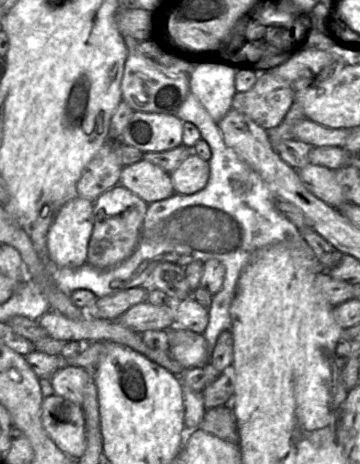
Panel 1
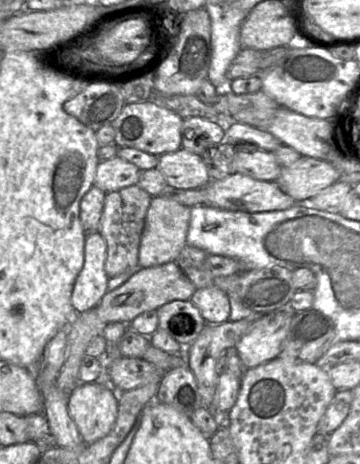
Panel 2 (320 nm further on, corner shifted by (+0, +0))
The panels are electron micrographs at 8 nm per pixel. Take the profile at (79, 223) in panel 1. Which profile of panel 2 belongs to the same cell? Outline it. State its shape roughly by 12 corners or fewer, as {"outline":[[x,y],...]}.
{"outline":[[86,235],[84,265],[71,295],[78,313],[108,292],[107,246]]}

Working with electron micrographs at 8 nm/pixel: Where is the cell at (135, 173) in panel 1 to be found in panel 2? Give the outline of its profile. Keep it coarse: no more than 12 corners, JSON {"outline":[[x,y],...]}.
{"outline":[[116,155],[98,163],[94,185],[105,193],[137,184],[136,165]]}

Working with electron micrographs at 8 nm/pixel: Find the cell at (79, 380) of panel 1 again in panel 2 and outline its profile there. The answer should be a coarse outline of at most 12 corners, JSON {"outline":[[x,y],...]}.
{"outline":[[82,382],[67,407],[87,444],[112,430],[118,391]]}

